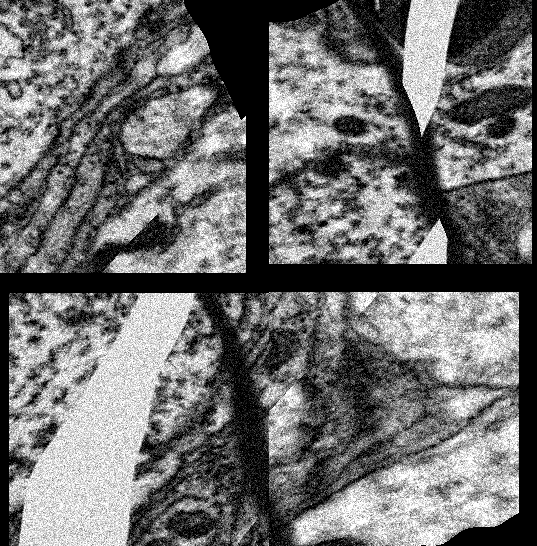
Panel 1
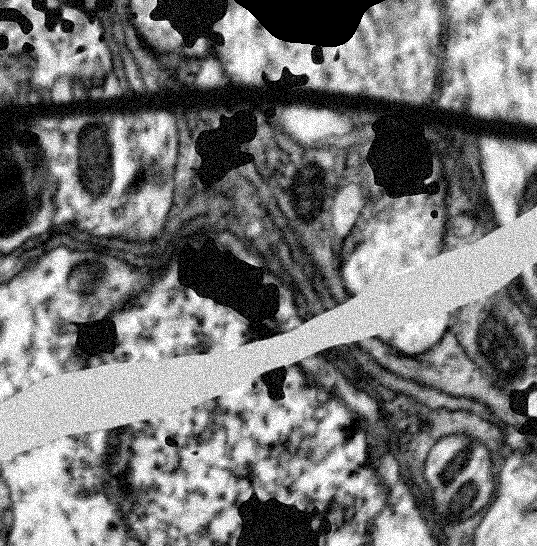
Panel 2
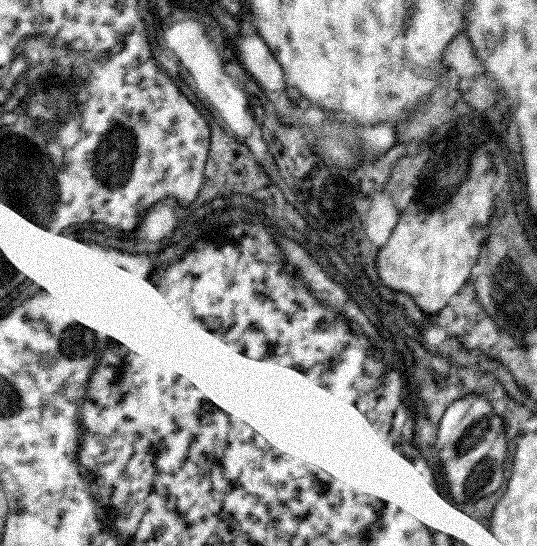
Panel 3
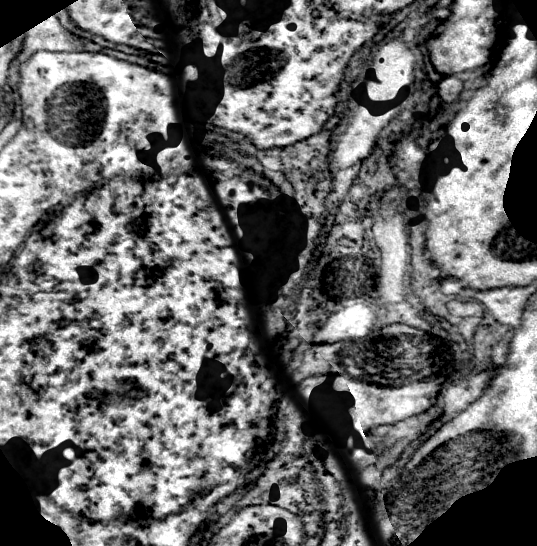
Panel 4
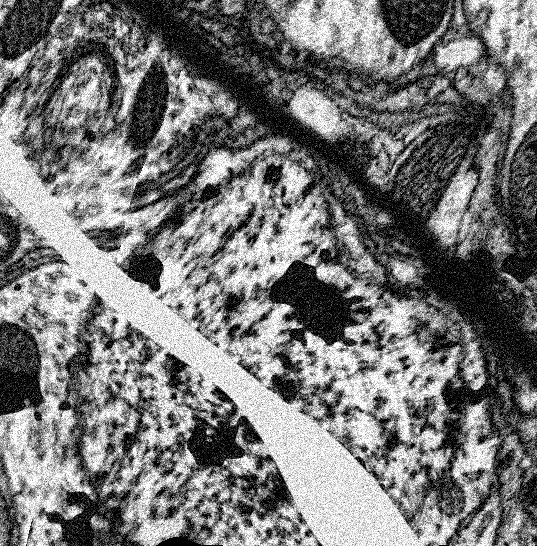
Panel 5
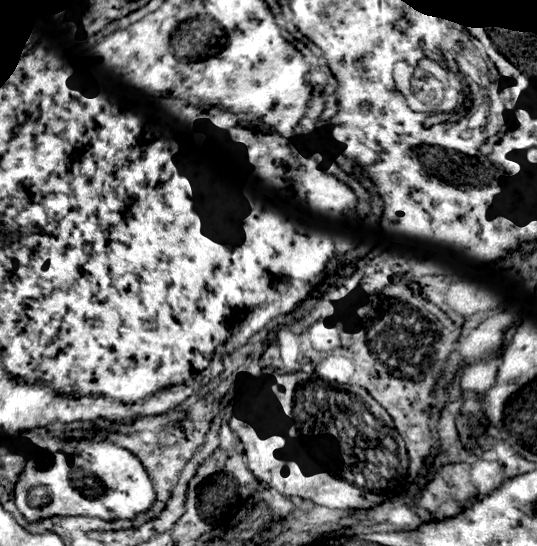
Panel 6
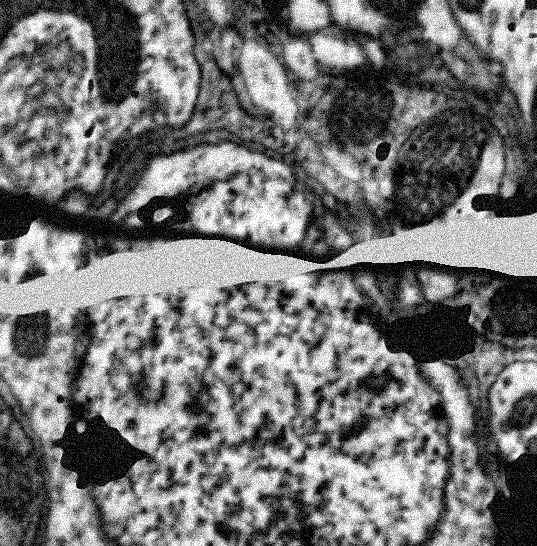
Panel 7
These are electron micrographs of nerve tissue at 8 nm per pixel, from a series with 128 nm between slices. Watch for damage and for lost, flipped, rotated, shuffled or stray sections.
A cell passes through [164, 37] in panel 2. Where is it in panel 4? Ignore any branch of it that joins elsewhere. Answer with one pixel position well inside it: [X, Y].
[463, 42]

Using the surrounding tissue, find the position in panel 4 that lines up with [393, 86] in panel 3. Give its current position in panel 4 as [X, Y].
[448, 270]

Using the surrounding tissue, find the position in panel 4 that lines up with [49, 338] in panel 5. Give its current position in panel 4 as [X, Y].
[126, 135]

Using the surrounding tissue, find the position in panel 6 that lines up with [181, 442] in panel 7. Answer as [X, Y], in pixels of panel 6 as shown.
[121, 121]

